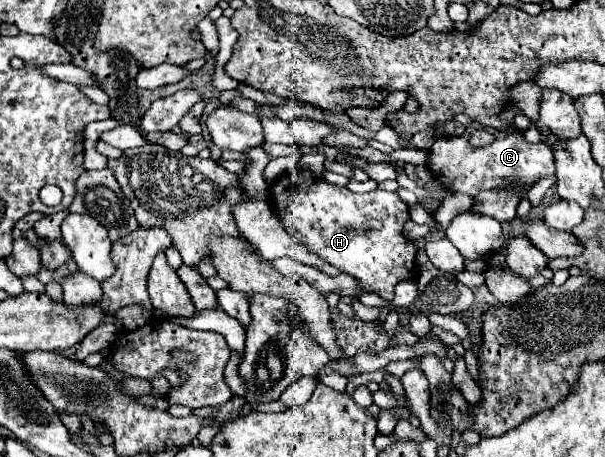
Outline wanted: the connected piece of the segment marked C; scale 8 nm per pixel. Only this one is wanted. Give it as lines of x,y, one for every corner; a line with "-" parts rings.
474,127
468,129
460,137
440,137
428,155
428,169
432,175
448,189
458,191
468,197
478,195
486,189
504,189
510,181
520,181
528,187
532,187
538,179
546,175
554,175
554,153
546,143
526,143
522,133
502,133
496,129
490,129
490,133
496,137
490,145
484,147
484,151
474,151
470,145
470,135

